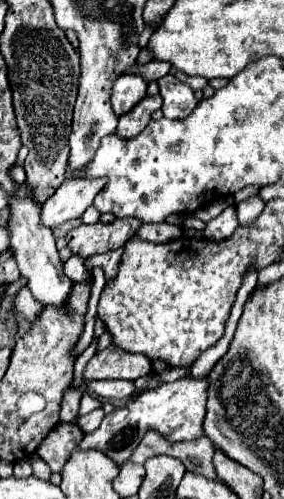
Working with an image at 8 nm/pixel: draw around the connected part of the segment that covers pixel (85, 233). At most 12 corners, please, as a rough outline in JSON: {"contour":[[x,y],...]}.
{"contour":[[138,219],[80,225],[68,231],[72,253],[82,257],[122,247]]}

